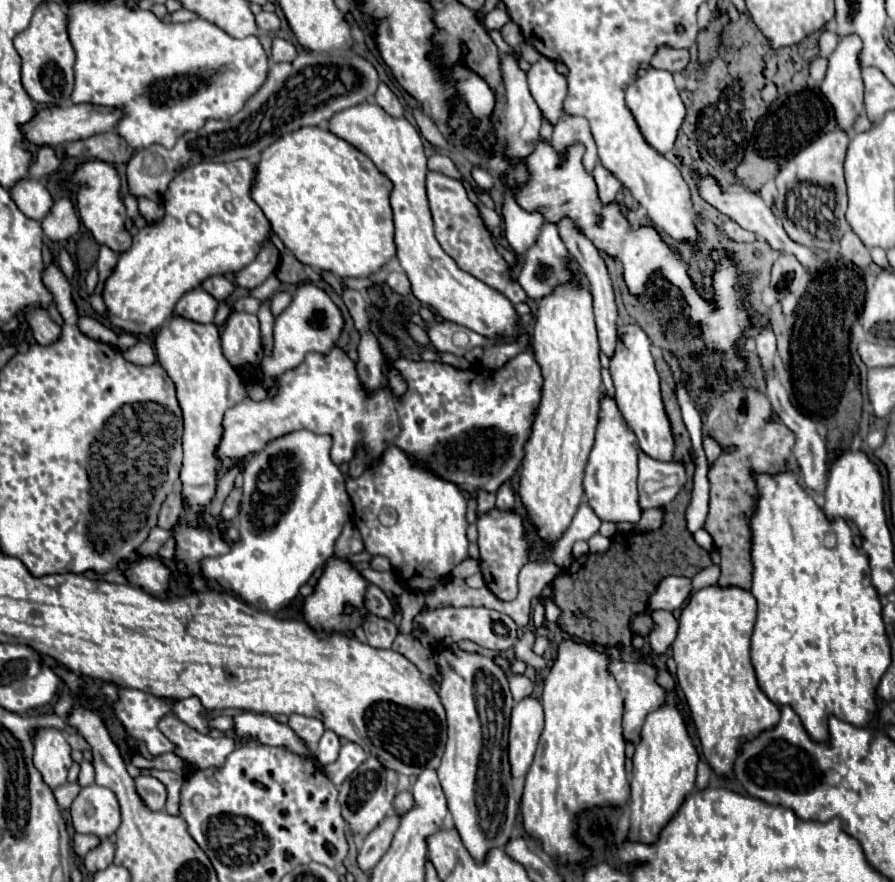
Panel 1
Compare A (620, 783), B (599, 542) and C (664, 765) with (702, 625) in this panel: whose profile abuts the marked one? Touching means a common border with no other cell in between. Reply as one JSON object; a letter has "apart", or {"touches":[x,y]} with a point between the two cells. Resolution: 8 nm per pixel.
{"A":"apart","B":"apart","C":{"touches":[698,746]}}

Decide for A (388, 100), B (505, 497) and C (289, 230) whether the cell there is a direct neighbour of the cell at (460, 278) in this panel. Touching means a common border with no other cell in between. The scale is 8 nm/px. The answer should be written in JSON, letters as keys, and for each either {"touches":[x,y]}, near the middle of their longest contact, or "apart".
{"A":{"touches":[387,112]},"B":"apart","C":{"touches":[379,172]}}

